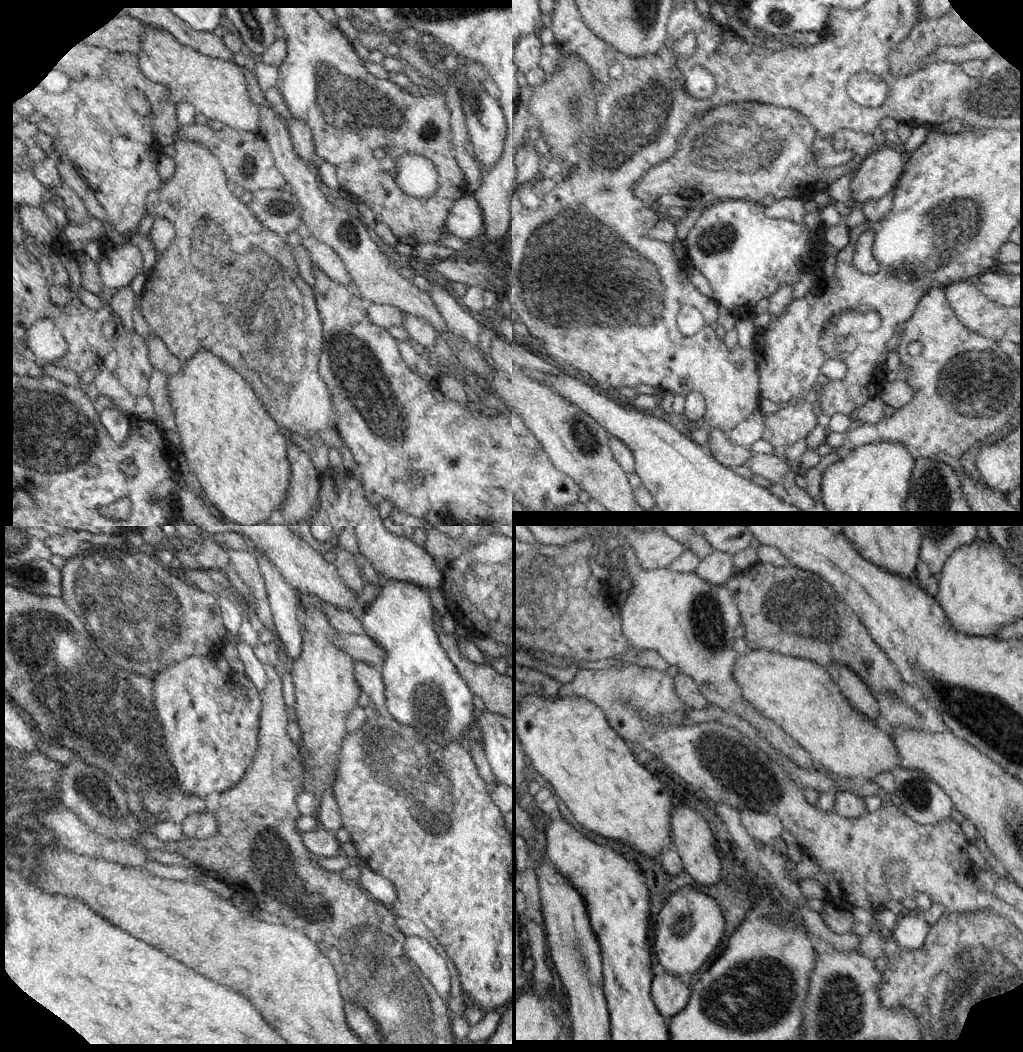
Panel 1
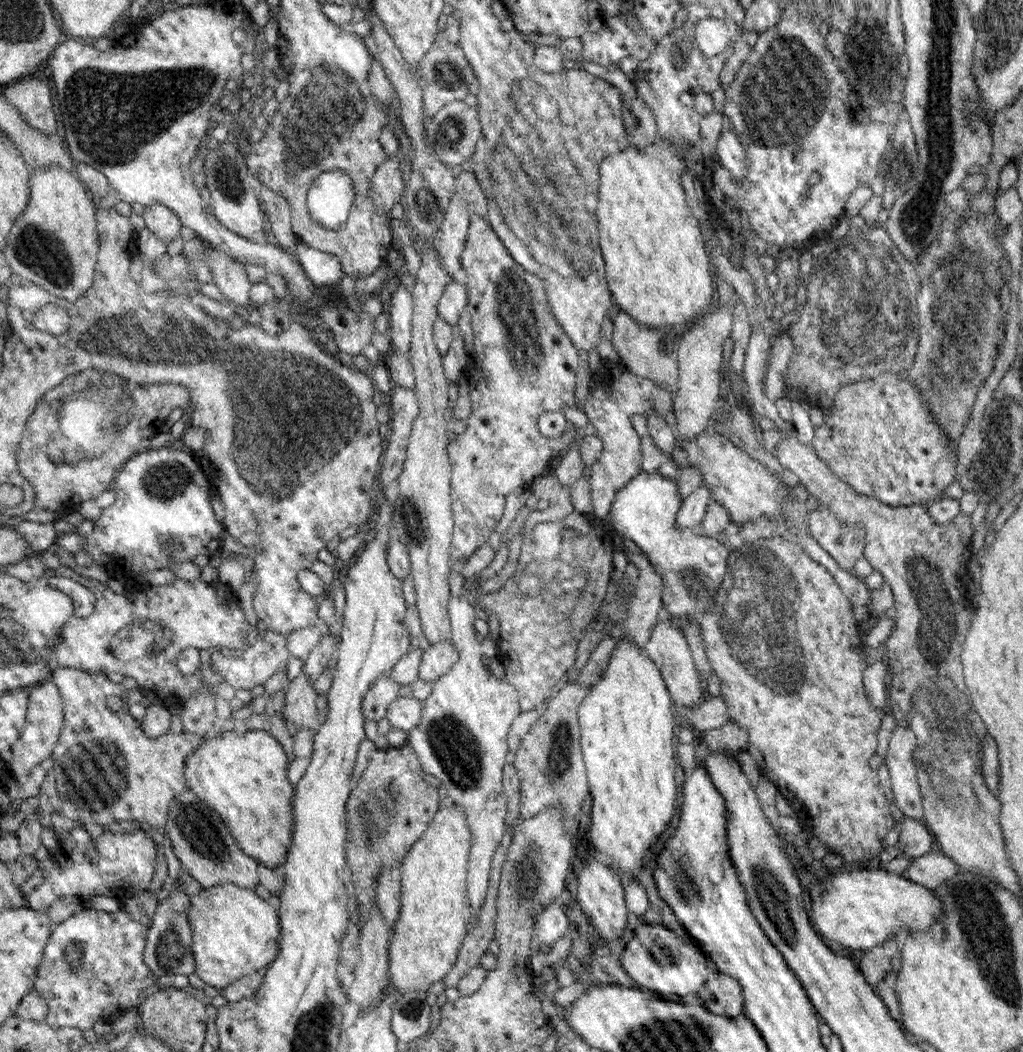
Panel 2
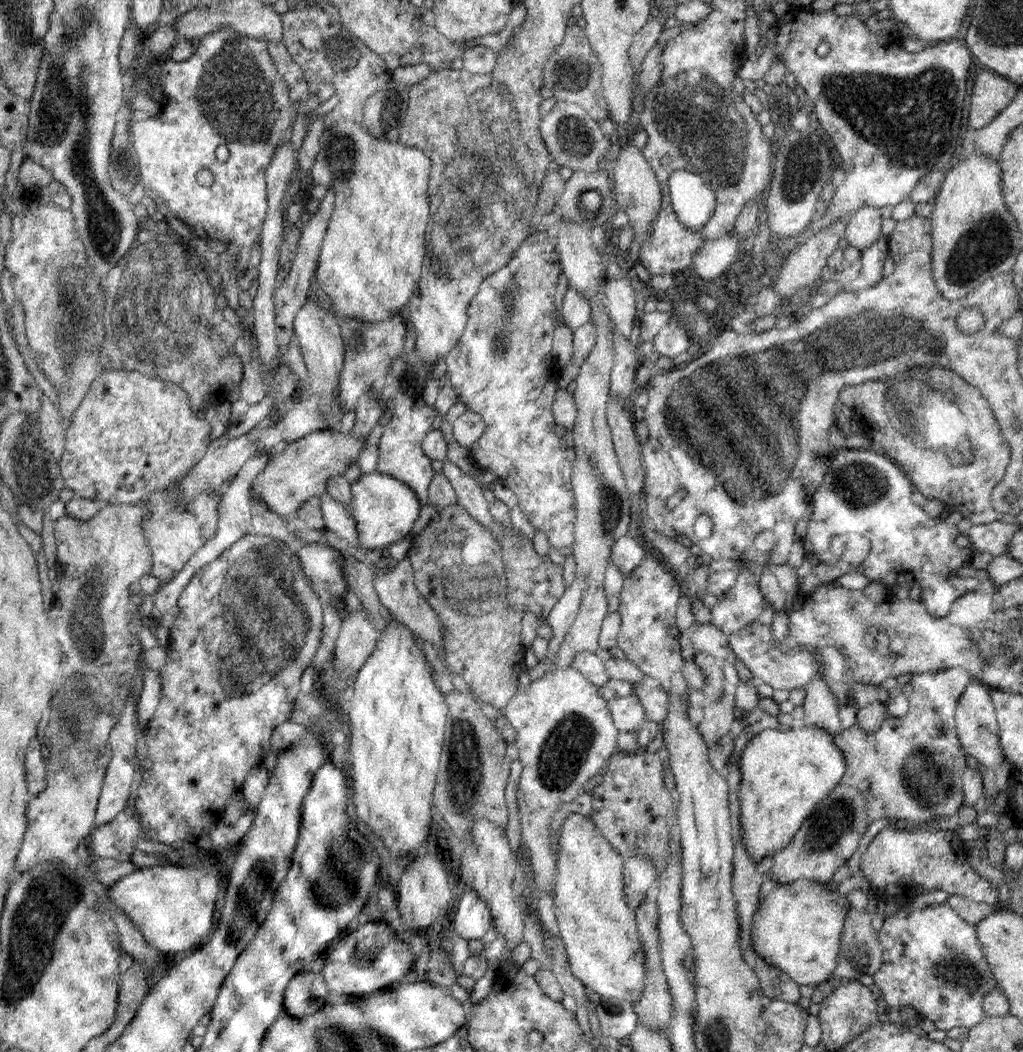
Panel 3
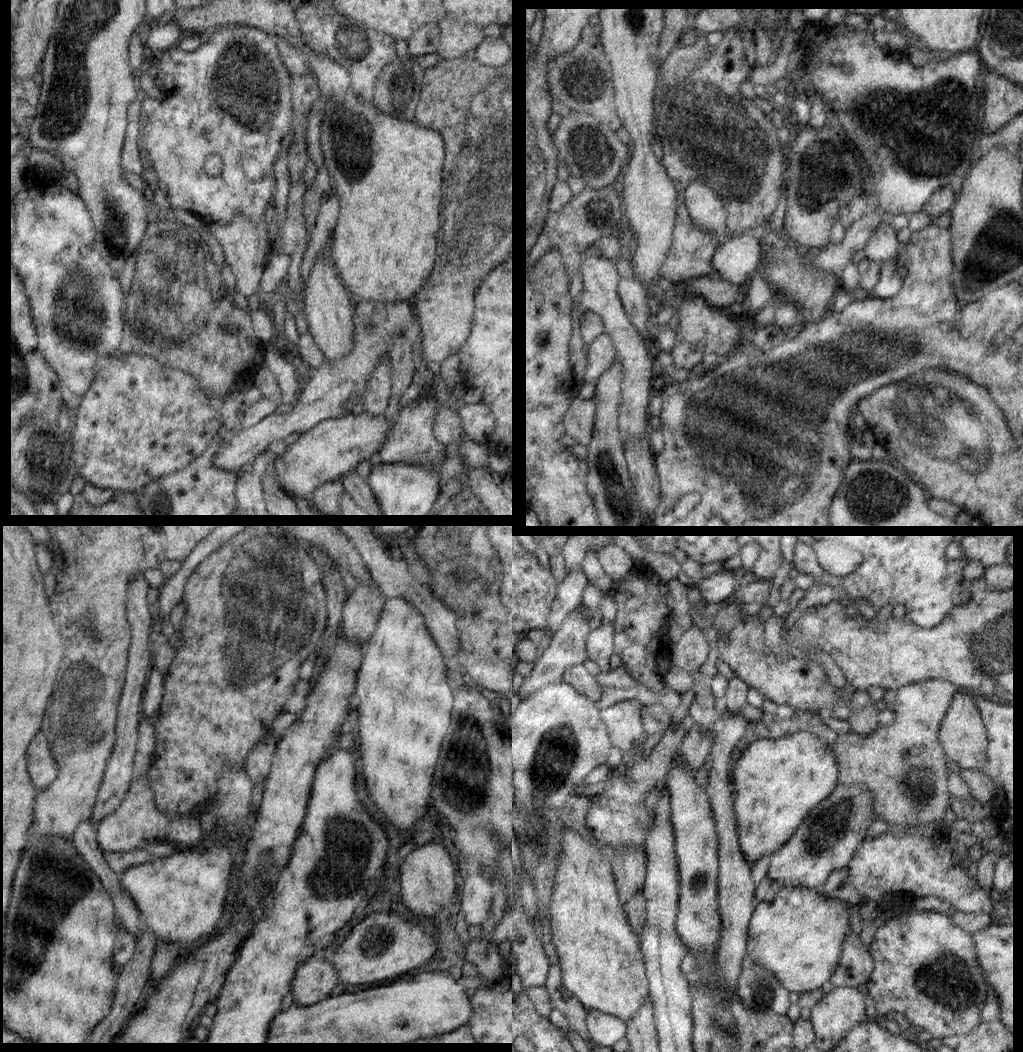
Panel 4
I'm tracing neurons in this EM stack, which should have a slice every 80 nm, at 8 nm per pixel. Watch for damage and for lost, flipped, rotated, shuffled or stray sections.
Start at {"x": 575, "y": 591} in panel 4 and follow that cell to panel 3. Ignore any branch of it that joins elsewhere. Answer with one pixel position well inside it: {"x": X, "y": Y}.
{"x": 561, "y": 620}

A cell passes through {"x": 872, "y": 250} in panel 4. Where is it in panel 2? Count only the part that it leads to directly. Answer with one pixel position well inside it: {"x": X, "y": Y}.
{"x": 165, "y": 224}

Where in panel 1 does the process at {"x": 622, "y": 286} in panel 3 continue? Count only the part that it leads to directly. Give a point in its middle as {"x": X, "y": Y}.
{"x": 460, "y": 321}

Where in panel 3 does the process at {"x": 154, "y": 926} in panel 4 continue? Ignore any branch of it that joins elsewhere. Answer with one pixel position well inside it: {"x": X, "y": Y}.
{"x": 172, "y": 907}

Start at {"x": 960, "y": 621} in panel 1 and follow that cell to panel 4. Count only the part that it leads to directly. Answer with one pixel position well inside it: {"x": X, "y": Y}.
{"x": 797, "y": 935}

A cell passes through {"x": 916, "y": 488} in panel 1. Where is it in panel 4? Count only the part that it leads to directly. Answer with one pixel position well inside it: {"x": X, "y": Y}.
{"x": 830, "y": 836}

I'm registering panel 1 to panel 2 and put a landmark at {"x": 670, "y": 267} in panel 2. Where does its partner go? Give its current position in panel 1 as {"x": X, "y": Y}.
{"x": 231, "y": 463}

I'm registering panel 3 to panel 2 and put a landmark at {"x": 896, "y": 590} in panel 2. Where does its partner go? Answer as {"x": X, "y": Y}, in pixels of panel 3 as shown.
{"x": 126, "y": 590}

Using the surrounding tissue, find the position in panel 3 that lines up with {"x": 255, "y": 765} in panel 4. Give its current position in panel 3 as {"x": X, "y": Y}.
{"x": 252, "y": 775}

